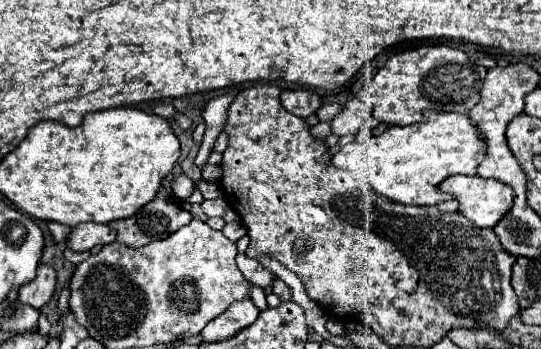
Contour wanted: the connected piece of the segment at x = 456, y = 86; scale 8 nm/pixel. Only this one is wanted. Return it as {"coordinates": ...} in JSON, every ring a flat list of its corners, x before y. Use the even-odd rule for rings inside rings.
{"coordinates":[[424,44,414,50,400,52,389,58,372,80,358,92,358,98,374,108,374,116,386,124,425,122,425,110,468,112,480,100,486,68,470,62,470,58,448,44]]}

